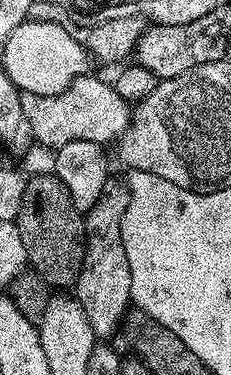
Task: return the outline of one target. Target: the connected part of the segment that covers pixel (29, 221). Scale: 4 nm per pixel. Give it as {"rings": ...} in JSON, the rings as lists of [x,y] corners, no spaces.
{"rings":[[[54,173],[27,179],[17,224],[30,270],[37,272],[53,289],[74,286],[83,268],[87,248],[85,215],[73,205],[65,185]]]}

